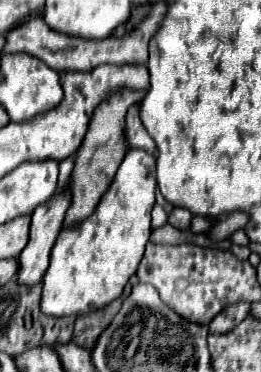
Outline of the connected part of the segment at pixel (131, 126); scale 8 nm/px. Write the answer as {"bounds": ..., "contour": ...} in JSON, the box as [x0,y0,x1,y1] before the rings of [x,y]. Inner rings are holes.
{"bounds":[125,104,155,154],"contour":[[[133,104],[127,112],[127,122],[125,122],[125,134],[127,134],[127,146],[131,148],[141,148],[149,154],[155,154],[155,142],[153,138],[147,134],[147,130],[143,128],[141,120],[139,120],[139,104]]]}

